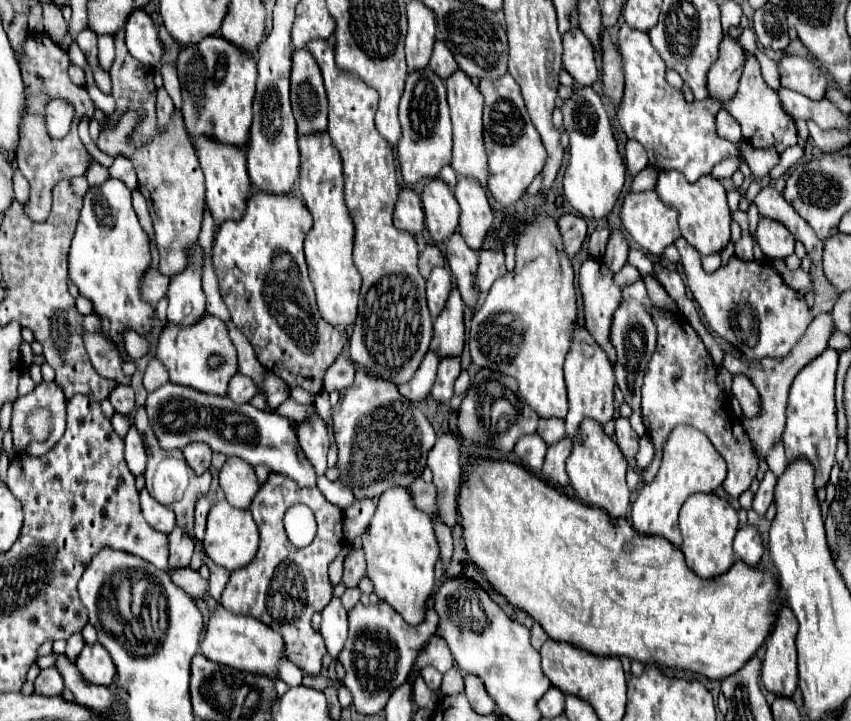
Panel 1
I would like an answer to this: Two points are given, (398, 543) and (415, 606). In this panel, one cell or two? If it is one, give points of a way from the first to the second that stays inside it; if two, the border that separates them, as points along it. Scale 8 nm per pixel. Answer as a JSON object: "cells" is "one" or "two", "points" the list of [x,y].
{"cells":"one","points":[[420,596]]}

